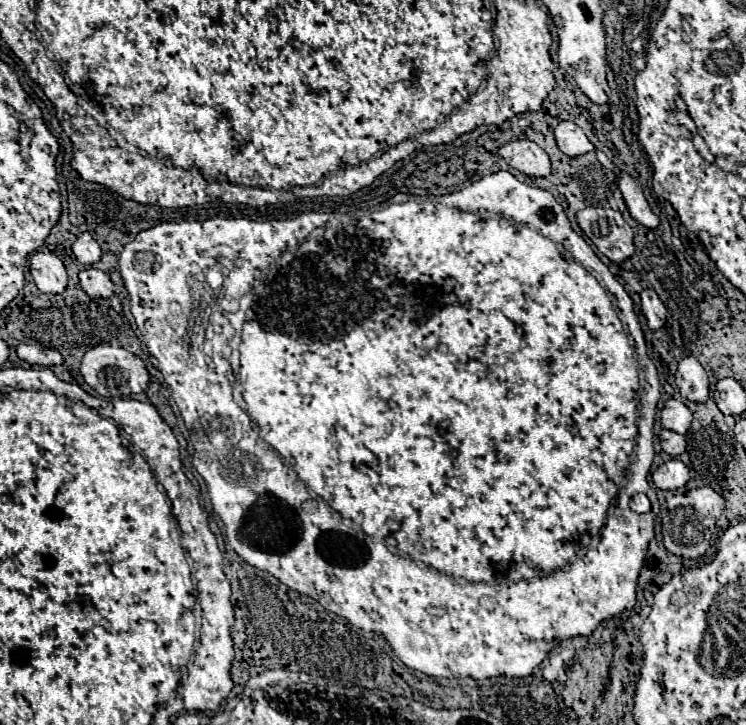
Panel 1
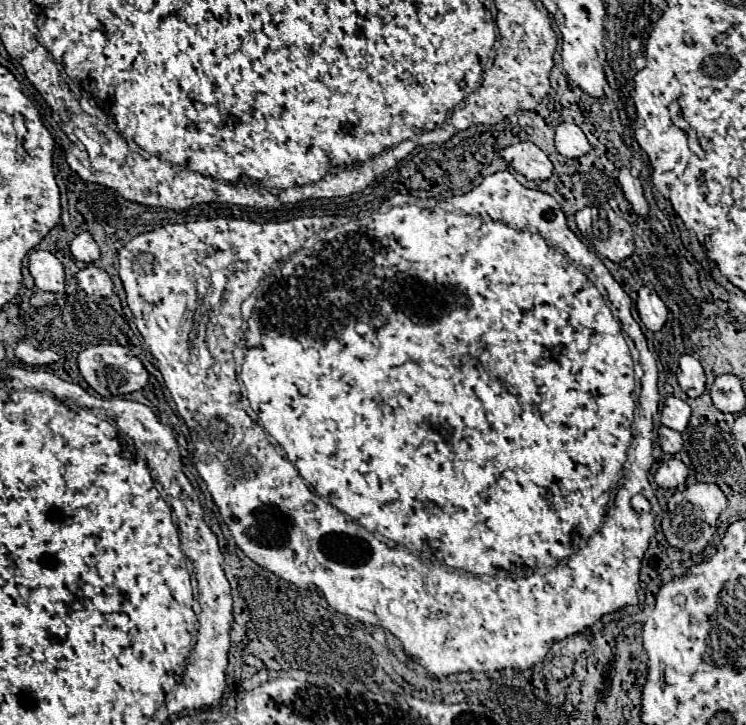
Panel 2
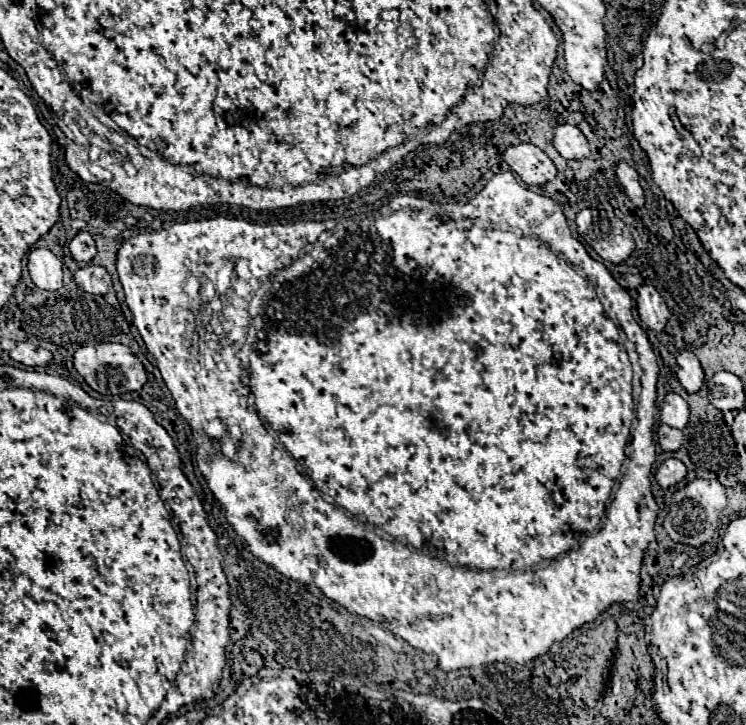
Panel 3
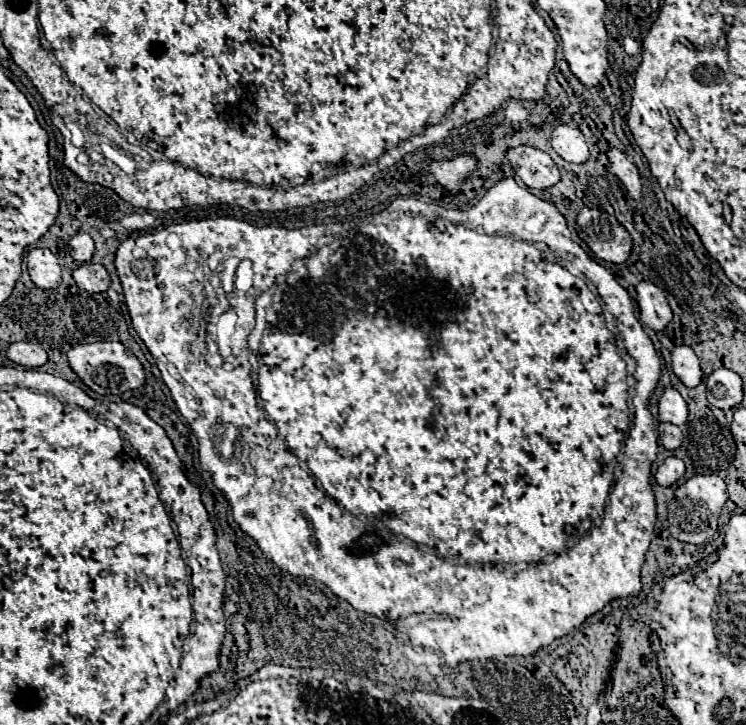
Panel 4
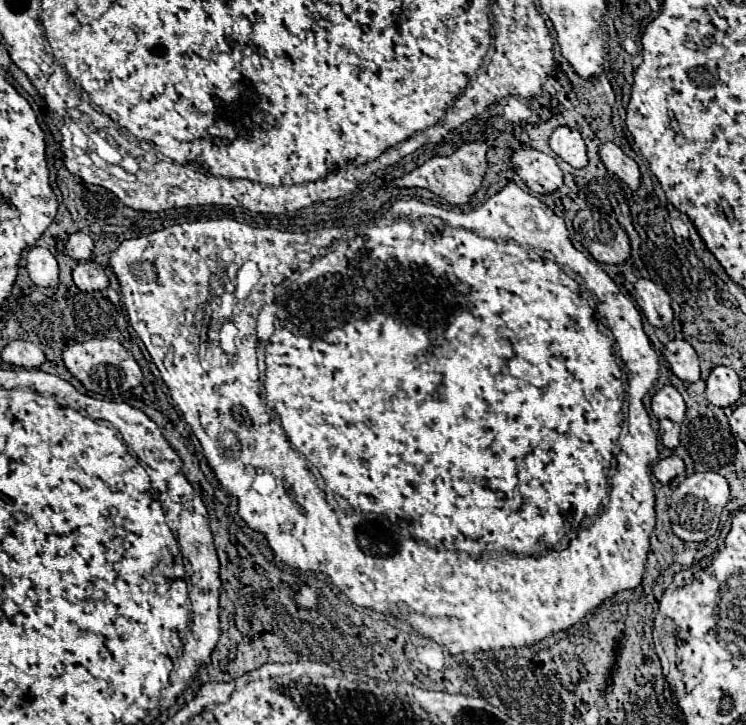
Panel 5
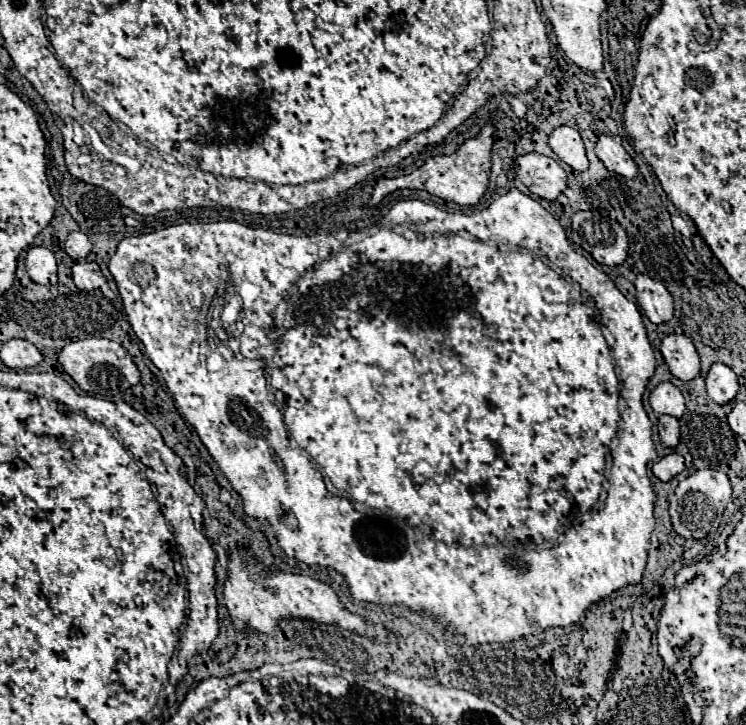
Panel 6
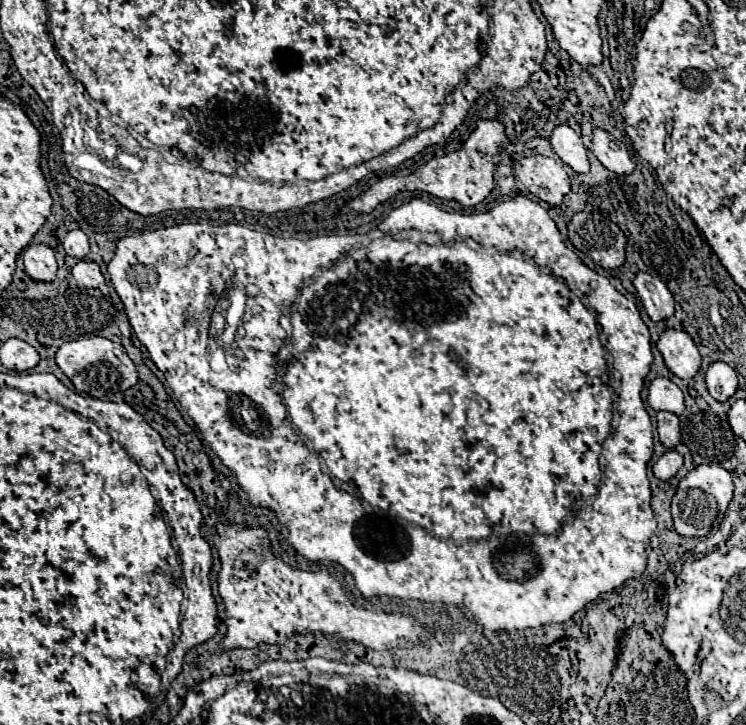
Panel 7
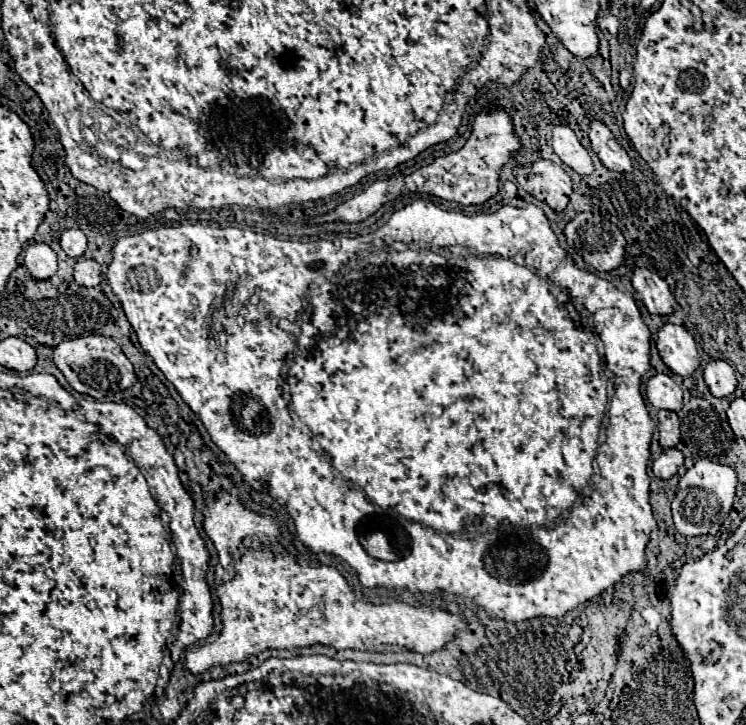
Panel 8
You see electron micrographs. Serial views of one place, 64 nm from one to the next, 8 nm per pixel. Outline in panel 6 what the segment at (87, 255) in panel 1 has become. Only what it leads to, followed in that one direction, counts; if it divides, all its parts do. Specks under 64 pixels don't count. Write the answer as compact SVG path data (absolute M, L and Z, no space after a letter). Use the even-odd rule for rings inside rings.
M70 232L68 234L68 240L66 240L66 254L74 260L84 260L90 250L92 250L92 242L88 240L88 236L84 232Z

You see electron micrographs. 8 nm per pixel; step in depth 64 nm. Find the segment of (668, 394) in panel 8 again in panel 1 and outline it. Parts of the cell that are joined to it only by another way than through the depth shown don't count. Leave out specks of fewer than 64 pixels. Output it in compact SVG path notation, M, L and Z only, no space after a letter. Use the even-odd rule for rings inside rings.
M670 398L660 412L660 420L662 420L664 428L678 432L678 434L686 434L686 430L690 428L690 422L692 422L692 412L684 402Z

